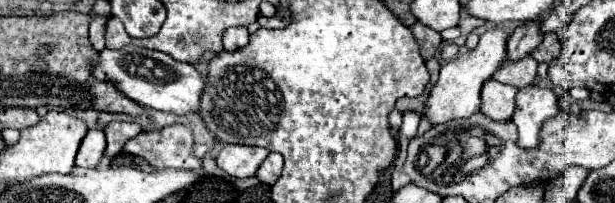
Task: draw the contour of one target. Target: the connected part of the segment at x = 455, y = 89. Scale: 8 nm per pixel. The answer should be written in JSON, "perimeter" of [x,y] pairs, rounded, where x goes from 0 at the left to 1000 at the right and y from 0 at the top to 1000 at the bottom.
{"perimeter":[[[813,133],[797,143],[780,182],[774,241],[764,241],[754,271],[745,271],[741,291],[722,310],[719,340],[715,340],[715,389],[702,429],[702,458],[699,458],[696,498],[693,498],[689,576],[696,576],[702,606],[725,606],[725,596],[735,596],[735,586],[764,576],[774,547],[780,547],[784,419],[807,360],[807,340],[823,291],[826,182],[829,172]]]}

